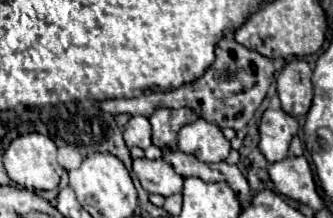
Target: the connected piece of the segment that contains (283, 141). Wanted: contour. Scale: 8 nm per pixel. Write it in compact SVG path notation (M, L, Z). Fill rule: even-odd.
M266 110L260 126L258 148L268 162L278 162L288 156L288 144L298 134L298 122L284 110Z

